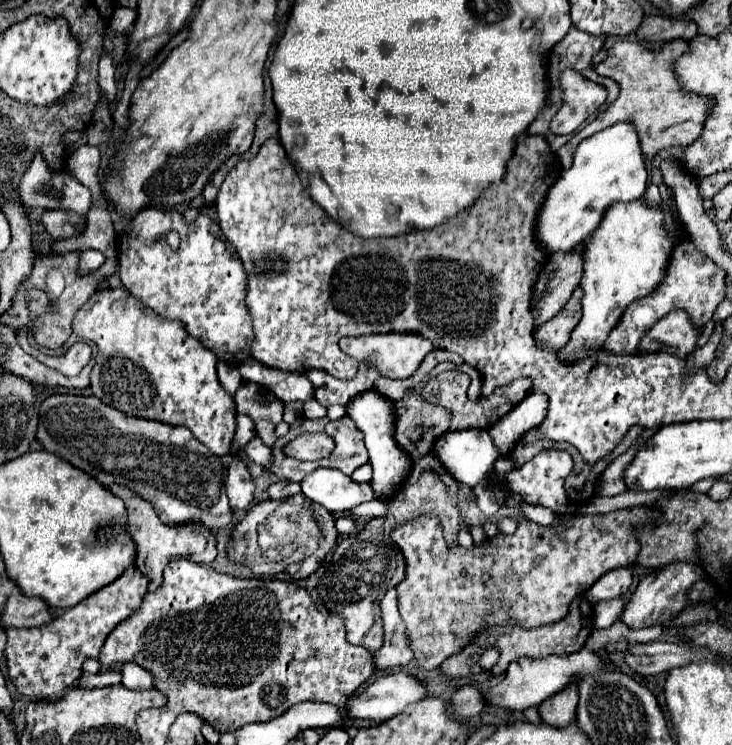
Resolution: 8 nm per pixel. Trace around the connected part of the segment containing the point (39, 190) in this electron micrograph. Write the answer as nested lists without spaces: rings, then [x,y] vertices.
[[[36,155],[26,169],[22,181],[20,181],[20,199],[26,207],[48,207],[48,209],[62,209],[66,213],[78,213],[86,215],[92,207],[92,195],[90,191],[80,185],[74,177],[70,177],[66,171],[62,173],[52,173],[42,159],[42,155]]]

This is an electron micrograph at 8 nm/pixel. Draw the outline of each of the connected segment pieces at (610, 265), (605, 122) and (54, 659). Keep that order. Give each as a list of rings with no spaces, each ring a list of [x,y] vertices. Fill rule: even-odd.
[[[638,199],[608,209],[602,225],[584,245],[584,277],[580,281],[580,287],[584,289],[584,317],[558,355],[566,361],[576,361],[582,357],[582,351],[602,347],[610,329],[620,321],[624,309],[662,285],[672,247],[674,237],[666,227],[660,205],[650,207]]]
[[[676,39],[676,41],[666,41],[660,51],[650,51],[650,49],[644,49],[640,43],[630,43],[630,41],[616,43],[610,49],[614,55],[610,55],[606,61],[598,63],[596,71],[600,75],[612,77],[620,85],[620,95],[614,103],[610,103],[610,107],[606,111],[602,111],[592,123],[588,123],[566,145],[562,145],[558,149],[562,167],[570,169],[574,151],[580,145],[580,141],[584,141],[586,137],[590,137],[618,121],[630,121],[636,125],[646,159],[652,159],[658,151],[668,149],[672,145],[686,147],[686,145],[694,143],[704,129],[706,115],[710,115],[710,107],[714,105],[714,101],[710,97],[700,97],[700,95],[688,93],[678,83],[678,75],[674,71],[674,61],[688,51],[688,45],[690,43],[686,43],[684,39]]]
[[[130,565],[114,585],[106,585],[92,593],[72,609],[60,613],[48,625],[34,629],[6,629],[8,675],[16,683],[16,689],[26,697],[46,699],[72,685],[82,673],[82,661],[86,657],[98,659],[108,635],[140,609],[146,593],[148,577],[138,571],[136,565]]]

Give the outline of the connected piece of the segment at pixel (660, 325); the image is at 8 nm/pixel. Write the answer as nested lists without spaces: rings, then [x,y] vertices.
[[[670,311],[642,339],[640,351],[666,351],[686,357],[696,349],[698,329],[686,311]]]

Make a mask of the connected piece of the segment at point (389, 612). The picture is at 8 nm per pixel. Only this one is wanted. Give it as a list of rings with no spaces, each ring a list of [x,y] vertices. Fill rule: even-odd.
[[[388,589],[384,599],[380,601],[382,619],[384,619],[384,645],[374,653],[374,661],[378,669],[404,667],[414,659],[414,651],[410,647],[410,639],[406,635],[406,623],[398,611],[396,589]]]

